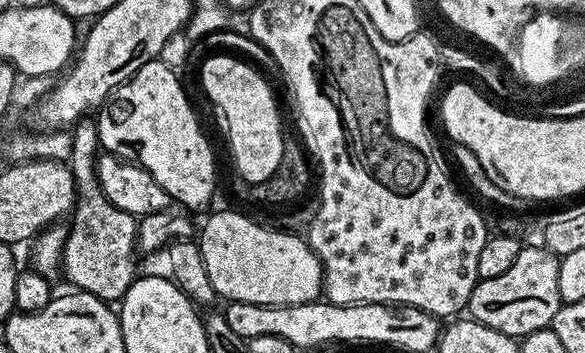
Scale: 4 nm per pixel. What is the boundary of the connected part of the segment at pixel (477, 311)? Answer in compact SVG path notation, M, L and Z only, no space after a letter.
M540 245L525 246L518 253L514 265L510 265L502 277L481 279L476 284L466 308L467 314L482 325L490 325L490 329L498 329L498 333L513 337L551 328L552 318L562 305L558 293L559 268L559 258L551 251Z

